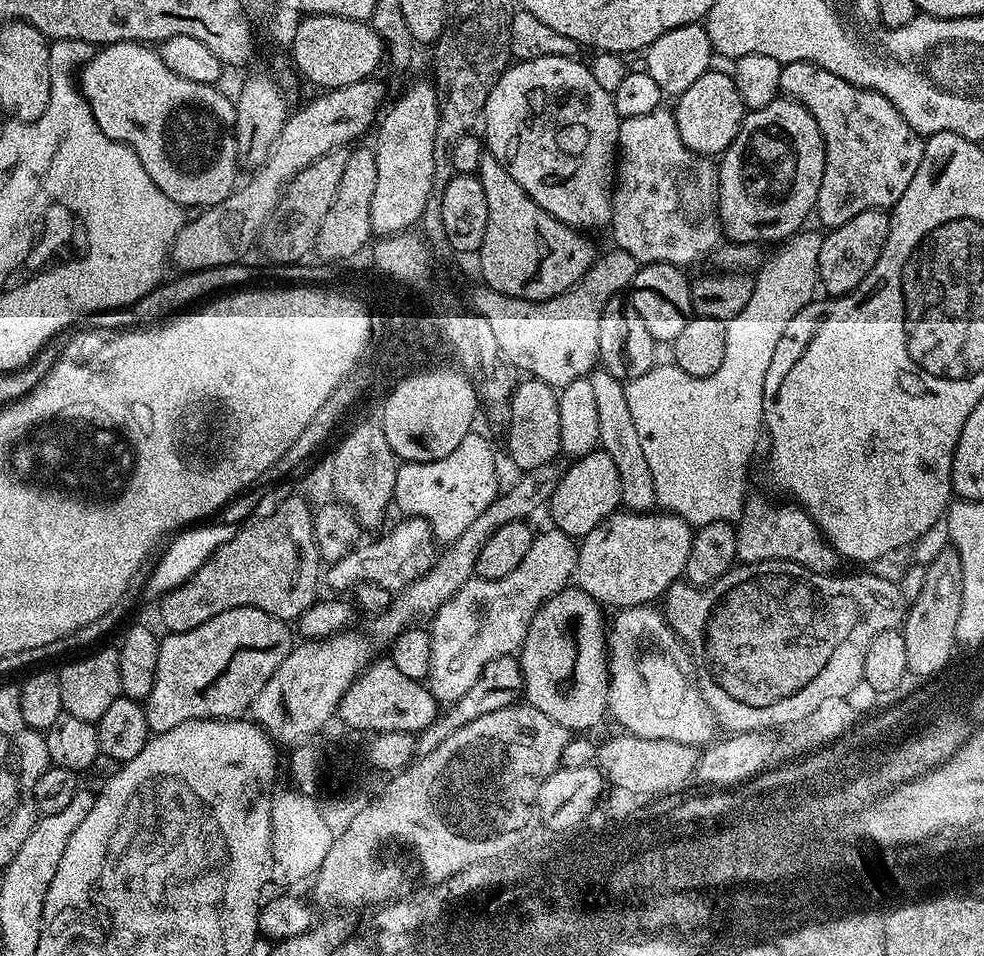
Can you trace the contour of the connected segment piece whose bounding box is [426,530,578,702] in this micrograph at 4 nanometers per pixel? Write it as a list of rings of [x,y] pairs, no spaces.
[[[549,530],[533,539],[522,562],[506,577],[497,580],[473,578],[454,594],[431,617],[428,689],[438,702],[455,702],[478,682],[478,674],[494,658],[520,651],[530,622],[545,600],[569,587],[576,570],[578,548],[573,537]]]

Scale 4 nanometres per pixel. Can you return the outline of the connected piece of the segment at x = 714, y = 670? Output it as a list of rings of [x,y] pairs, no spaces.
[[[763,560],[757,564],[741,563],[733,566],[729,572],[722,574],[713,584],[707,584],[704,588],[697,588],[694,584],[677,582],[672,584],[662,597],[662,611],[668,619],[668,625],[675,630],[677,636],[692,653],[692,662],[696,666],[696,679],[700,686],[700,693],[706,702],[706,706],[716,717],[716,723],[725,733],[738,732],[764,732],[768,728],[783,729],[792,725],[815,709],[826,698],[847,697],[854,686],[864,678],[864,663],[866,662],[866,650],[870,642],[882,630],[900,628],[906,615],[906,602],[900,593],[899,583],[895,579],[887,580],[884,576],[840,576],[841,574],[825,574],[812,572],[800,564],[789,560]]]

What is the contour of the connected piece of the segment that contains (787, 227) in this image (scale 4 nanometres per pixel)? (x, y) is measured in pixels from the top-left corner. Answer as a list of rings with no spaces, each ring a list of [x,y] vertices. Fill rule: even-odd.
[[[777,98],[770,102],[769,105],[762,106],[761,109],[754,109],[745,115],[742,126],[730,142],[728,149],[719,157],[718,171],[716,174],[716,210],[720,217],[720,227],[723,235],[734,244],[759,244],[761,246],[779,245],[788,239],[789,236],[795,236],[797,232],[805,227],[804,224],[816,211],[816,199],[818,198],[818,186],[822,186],[822,174],[824,173],[824,139],[822,130],[818,130],[818,122],[814,122],[814,114],[806,110],[797,100],[787,98]]]

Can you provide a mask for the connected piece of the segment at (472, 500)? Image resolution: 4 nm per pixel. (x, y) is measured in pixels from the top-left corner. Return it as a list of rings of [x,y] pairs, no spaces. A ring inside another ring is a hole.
[[[469,432],[451,454],[438,458],[438,462],[401,463],[396,469],[392,495],[395,507],[400,507],[405,517],[424,519],[437,541],[456,540],[458,534],[463,534],[502,491],[495,473],[497,449],[492,449],[491,442],[478,432]]]

